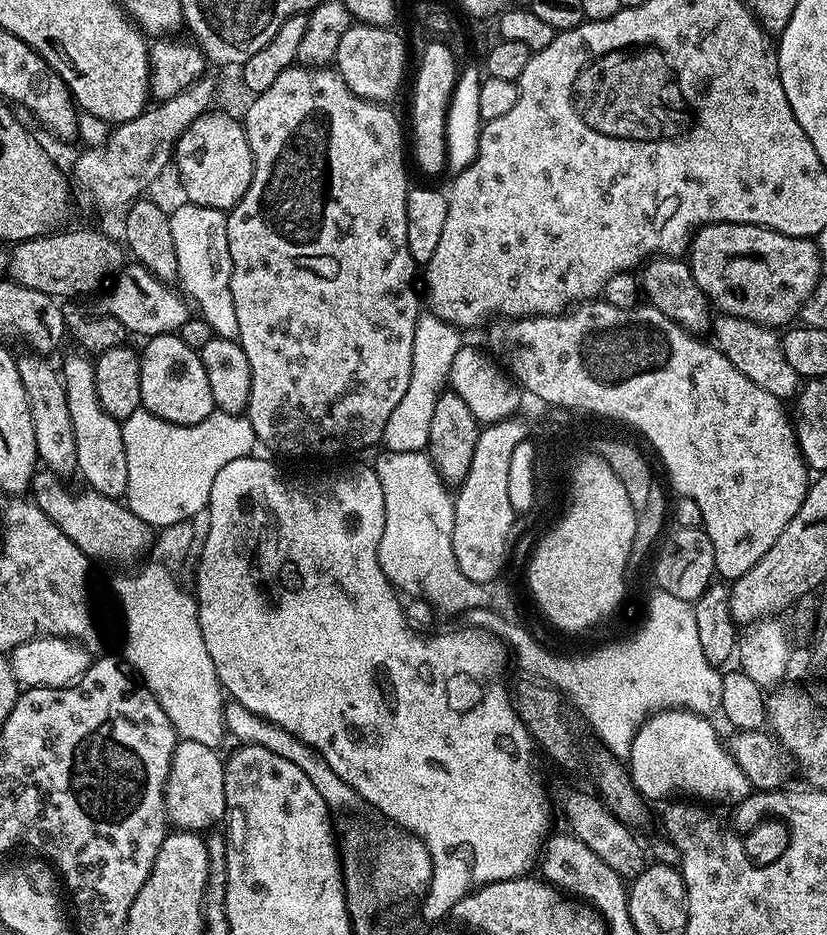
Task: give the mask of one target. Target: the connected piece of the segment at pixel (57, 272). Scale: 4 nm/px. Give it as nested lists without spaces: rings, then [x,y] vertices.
[[[92,228],[60,231],[53,230],[35,236],[33,240],[19,241],[13,247],[16,249],[11,249],[7,275],[20,284],[29,284],[32,288],[42,290],[47,296],[61,298],[60,296],[80,296],[83,292],[99,293],[125,267],[126,252],[119,239],[111,240],[106,233],[95,232]]]

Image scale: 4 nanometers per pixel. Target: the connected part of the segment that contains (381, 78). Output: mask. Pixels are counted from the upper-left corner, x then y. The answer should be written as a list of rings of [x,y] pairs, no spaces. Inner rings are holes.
[[[353,22],[342,34],[334,67],[340,76],[363,100],[392,102],[400,92],[400,83],[404,80],[404,63],[408,52],[404,49],[404,40],[395,32],[395,27],[383,24],[361,24]]]

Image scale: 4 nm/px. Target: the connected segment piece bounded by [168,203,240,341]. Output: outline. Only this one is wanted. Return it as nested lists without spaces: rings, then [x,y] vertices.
[[[188,203],[174,210],[168,220],[170,232],[176,234],[176,253],[179,256],[181,277],[186,278],[198,291],[194,298],[200,308],[199,315],[210,325],[219,339],[237,341],[240,336],[234,298],[230,290],[232,262],[226,238],[227,215],[219,208]]]

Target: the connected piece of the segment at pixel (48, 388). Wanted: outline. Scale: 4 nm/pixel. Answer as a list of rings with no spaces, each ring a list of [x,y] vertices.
[[[31,350],[25,351],[25,356],[22,354],[16,356],[16,365],[18,366],[18,374],[22,378],[22,387],[26,389],[26,398],[30,402],[30,422],[34,422],[34,442],[36,443],[36,454],[39,463],[43,465],[45,469],[49,472],[54,472],[59,474],[61,477],[68,478],[68,475],[75,473],[77,471],[76,458],[75,458],[75,440],[74,440],[74,427],[70,418],[70,409],[67,406],[67,392],[64,389],[64,382],[61,379],[61,373],[57,371],[54,367],[52,369],[51,359],[45,358],[43,355],[37,354]]]

